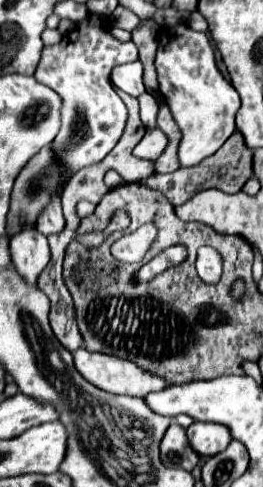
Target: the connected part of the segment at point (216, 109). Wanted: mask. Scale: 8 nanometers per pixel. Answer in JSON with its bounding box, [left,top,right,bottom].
[154,23,240,165]

